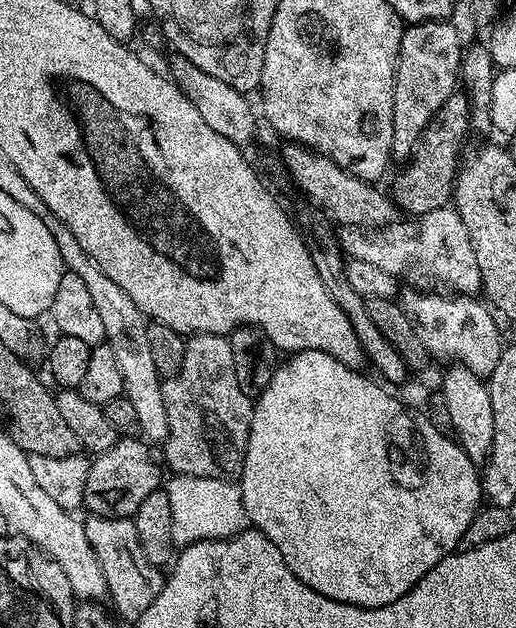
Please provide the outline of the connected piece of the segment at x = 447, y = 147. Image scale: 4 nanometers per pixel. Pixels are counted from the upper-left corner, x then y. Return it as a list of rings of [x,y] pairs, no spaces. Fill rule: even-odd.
[[[456,91],[441,103],[433,119],[425,127],[419,142],[411,152],[409,160],[395,177],[389,188],[389,196],[404,214],[422,215],[446,206],[452,200],[455,188],[457,164],[460,162],[459,148],[471,129],[471,102],[463,91]]]

